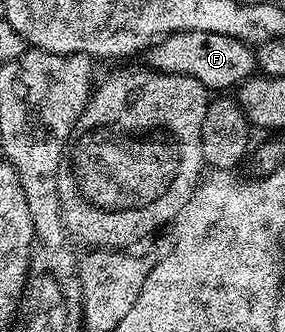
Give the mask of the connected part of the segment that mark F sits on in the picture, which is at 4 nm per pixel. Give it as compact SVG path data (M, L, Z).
M175 31L172 35L166 35L164 39L158 39L148 48L148 55L148 66L152 70L190 75L213 93L228 92L225 91L228 87L236 89L257 71L257 56L250 44L214 31Z

